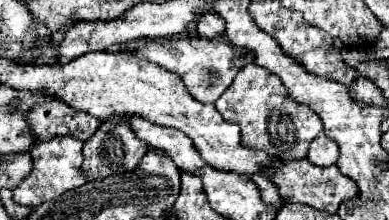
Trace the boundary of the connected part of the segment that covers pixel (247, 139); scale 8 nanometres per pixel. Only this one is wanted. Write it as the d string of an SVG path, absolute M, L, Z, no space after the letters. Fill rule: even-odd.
M248 63L240 69L232 85L214 103L218 113L228 123L236 123L242 131L242 147L254 147L254 151L266 151L272 159L304 159L312 139L324 133L320 117L310 107L296 103L286 95L282 81L260 65Z

